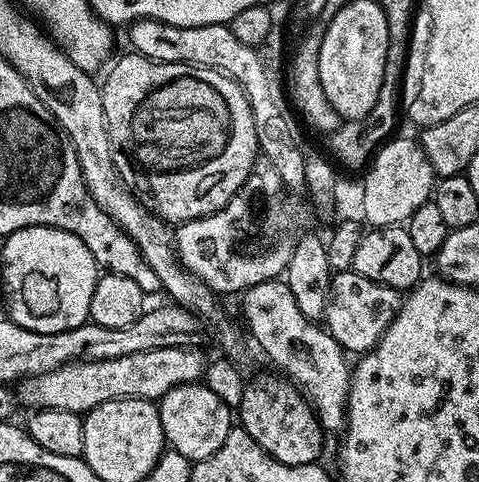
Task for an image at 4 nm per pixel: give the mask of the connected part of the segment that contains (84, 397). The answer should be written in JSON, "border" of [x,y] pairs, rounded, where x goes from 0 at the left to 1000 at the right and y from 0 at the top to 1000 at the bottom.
{"border":[[[336,720],[307,728],[278,728],[232,745],[173,745],[136,753],[90,778],[61,780],[44,797],[46,820],[65,836],[65,846],[142,849],[177,857],[217,832],[236,828],[336,828],[351,807],[367,799],[409,795],[424,784],[434,745],[403,720]]]}

